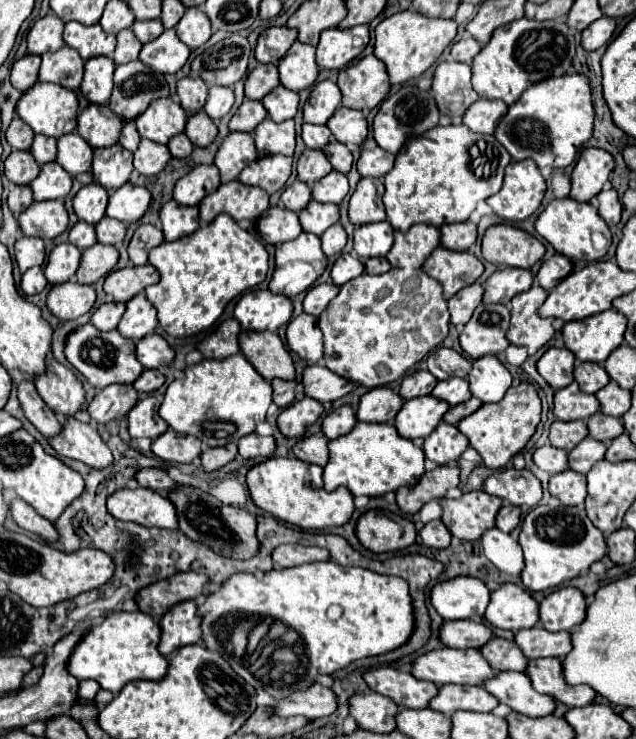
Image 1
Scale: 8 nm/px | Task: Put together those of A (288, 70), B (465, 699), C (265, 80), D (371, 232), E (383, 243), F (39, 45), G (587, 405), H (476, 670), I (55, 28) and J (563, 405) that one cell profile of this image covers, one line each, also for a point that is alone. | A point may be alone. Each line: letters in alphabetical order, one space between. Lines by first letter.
A
B
C
D E
F I
G J
H

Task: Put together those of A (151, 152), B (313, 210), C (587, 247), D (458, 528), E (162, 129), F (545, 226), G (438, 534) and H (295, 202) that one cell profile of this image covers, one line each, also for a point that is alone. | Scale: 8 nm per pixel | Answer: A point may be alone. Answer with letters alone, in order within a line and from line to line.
A
B
C F
D
E
G
H

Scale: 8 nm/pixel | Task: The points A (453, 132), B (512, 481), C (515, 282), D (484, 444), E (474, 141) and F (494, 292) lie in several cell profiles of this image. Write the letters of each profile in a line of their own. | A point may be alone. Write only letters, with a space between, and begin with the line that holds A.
A E
B
C F
D

